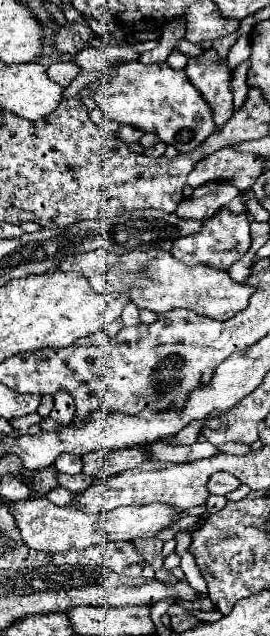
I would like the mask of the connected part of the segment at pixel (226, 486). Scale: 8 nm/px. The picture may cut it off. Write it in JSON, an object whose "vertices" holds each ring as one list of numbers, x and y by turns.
{"vertices":[[214,473,208,479,208,491,212,495,228,495,230,491,234,491,240,485,240,481,236,477,232,477,230,473]]}

